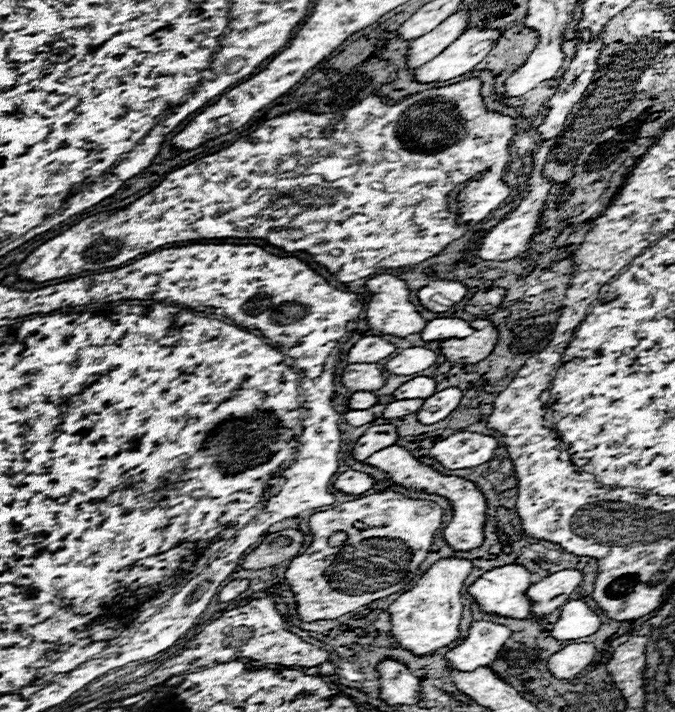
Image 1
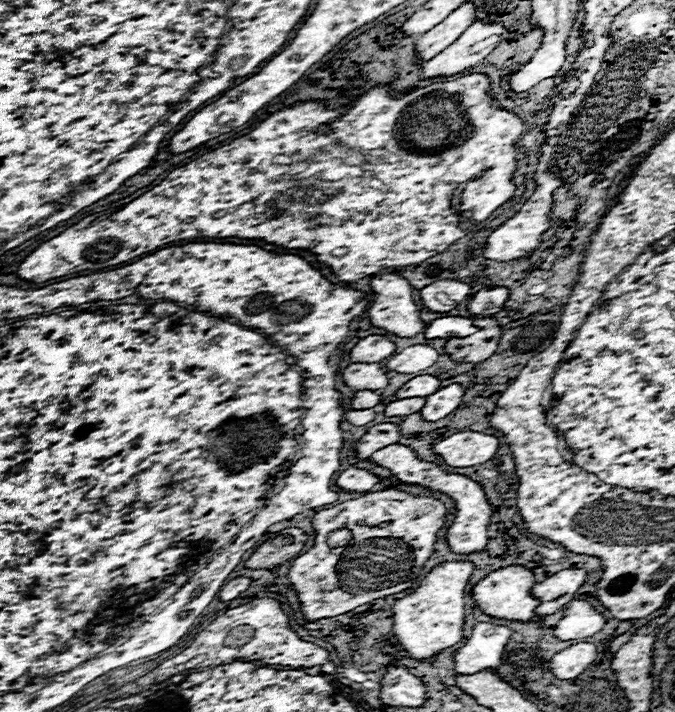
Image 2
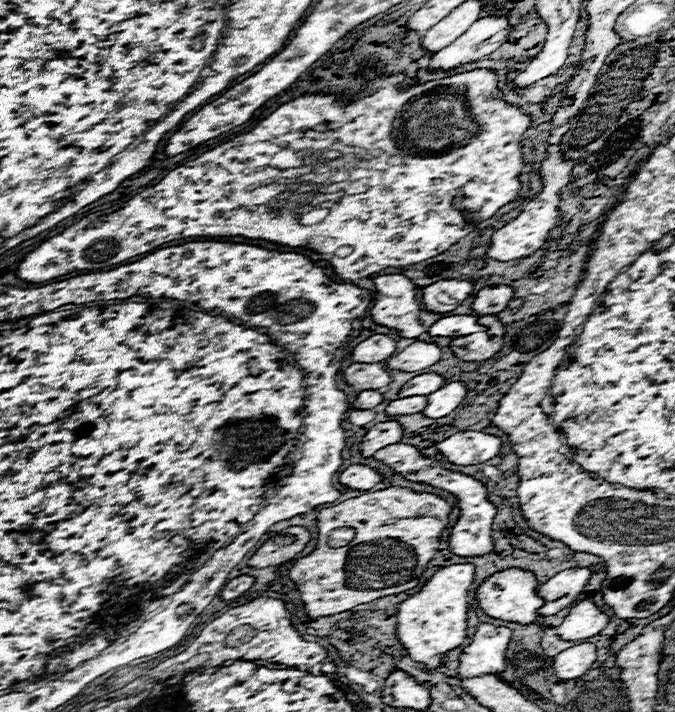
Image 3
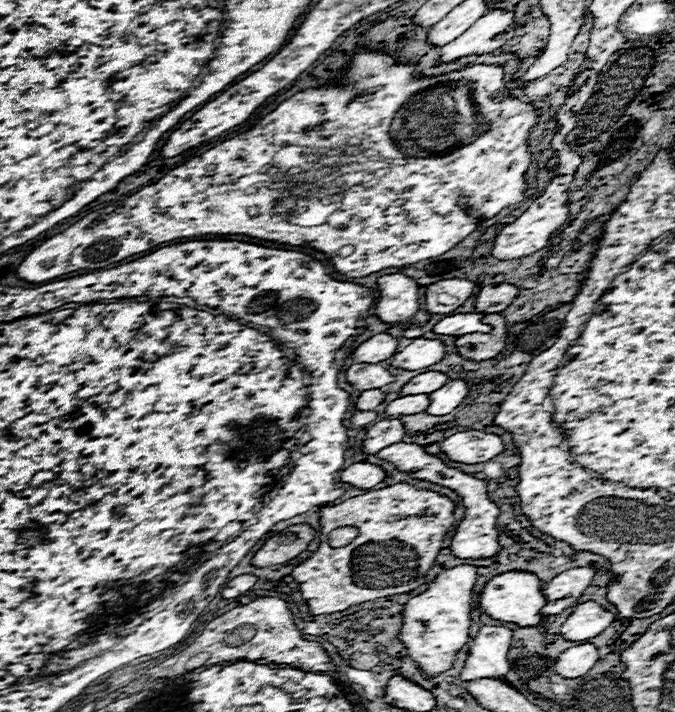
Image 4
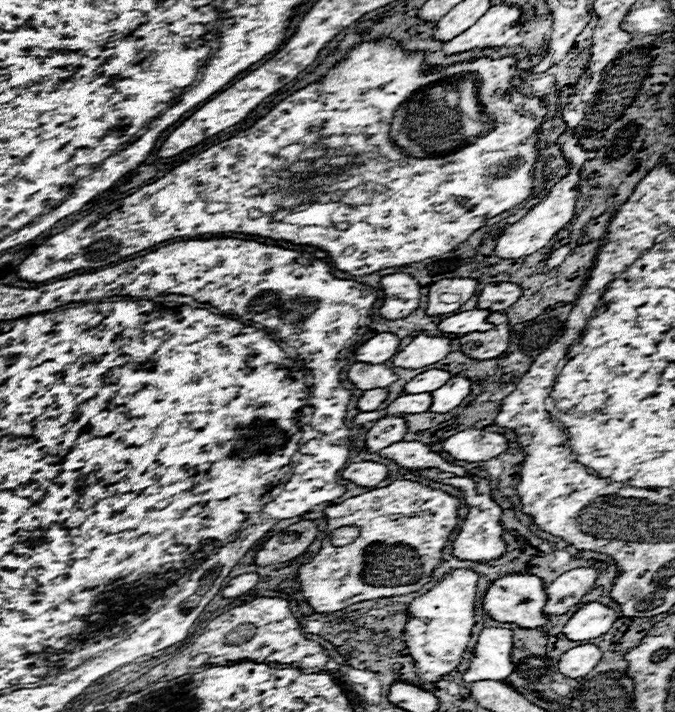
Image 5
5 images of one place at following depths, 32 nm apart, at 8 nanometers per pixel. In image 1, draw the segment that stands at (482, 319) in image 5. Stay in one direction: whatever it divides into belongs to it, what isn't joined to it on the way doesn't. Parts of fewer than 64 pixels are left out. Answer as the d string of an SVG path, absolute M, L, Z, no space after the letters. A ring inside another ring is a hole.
M436 318L430 320L422 332L422 338L426 342L430 340L448 340L448 338L464 338L476 332L470 322L462 318Z

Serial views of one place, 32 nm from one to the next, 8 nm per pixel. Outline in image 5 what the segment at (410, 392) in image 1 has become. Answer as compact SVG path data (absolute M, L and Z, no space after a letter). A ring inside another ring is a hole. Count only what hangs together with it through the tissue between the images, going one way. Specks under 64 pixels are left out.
M438 368L426 370L408 382L404 386L404 392L434 392L436 388L444 386L450 378L452 378L452 374L446 370L438 370Z

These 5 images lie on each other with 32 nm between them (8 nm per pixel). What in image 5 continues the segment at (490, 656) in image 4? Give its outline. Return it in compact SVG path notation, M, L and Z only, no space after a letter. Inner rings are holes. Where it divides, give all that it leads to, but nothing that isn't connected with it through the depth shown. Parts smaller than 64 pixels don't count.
M484 628L474 646L472 664L462 674L462 680L468 684L480 680L508 682L508 676L514 672L510 654L512 654L512 630Z

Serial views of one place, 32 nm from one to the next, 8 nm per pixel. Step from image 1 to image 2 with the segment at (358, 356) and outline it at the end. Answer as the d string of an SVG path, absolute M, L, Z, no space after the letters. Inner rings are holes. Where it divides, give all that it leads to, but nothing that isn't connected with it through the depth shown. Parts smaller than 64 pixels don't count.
M374 334L360 340L352 348L350 362L382 362L388 356L392 356L394 350L396 350L396 344L392 340L388 340L382 334Z

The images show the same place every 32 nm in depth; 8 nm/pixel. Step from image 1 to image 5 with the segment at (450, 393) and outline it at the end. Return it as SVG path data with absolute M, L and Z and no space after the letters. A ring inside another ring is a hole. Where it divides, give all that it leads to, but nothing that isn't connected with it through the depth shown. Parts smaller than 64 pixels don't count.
M466 376L450 378L442 388L432 392L432 412L450 412L470 394L470 380Z

